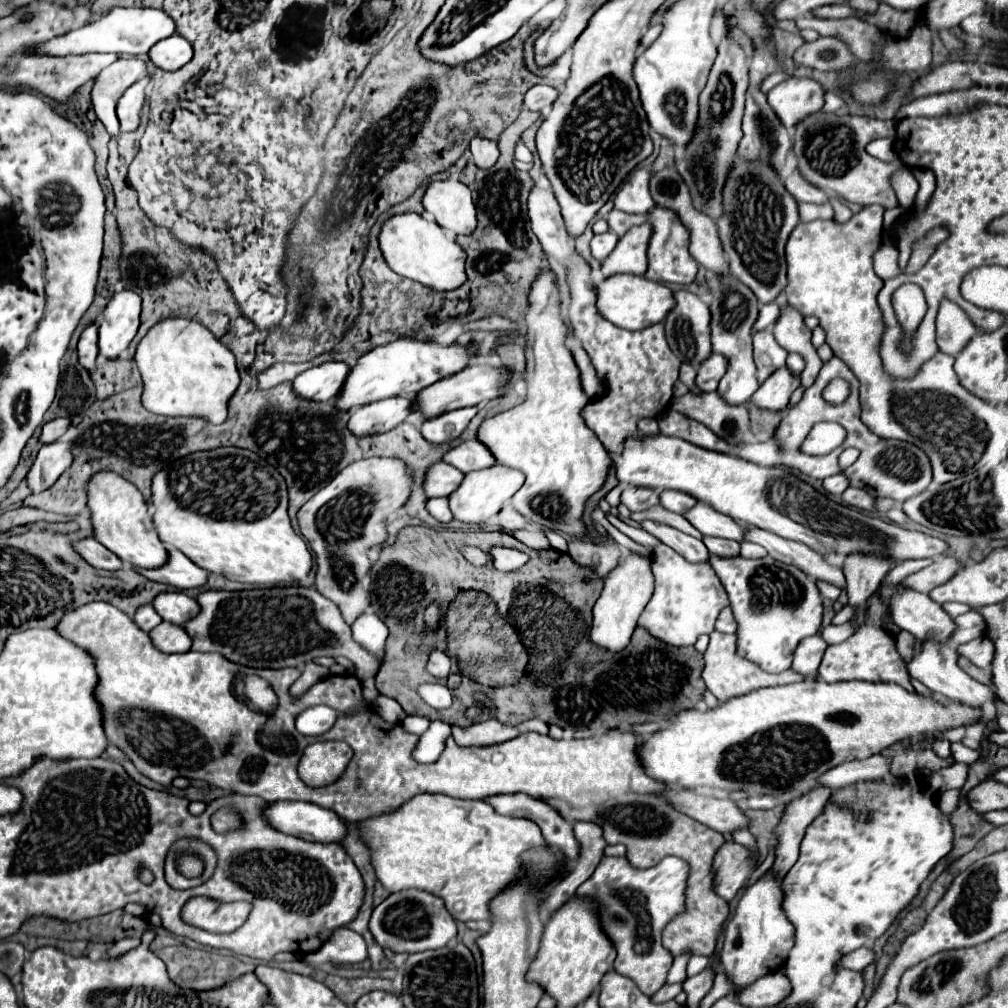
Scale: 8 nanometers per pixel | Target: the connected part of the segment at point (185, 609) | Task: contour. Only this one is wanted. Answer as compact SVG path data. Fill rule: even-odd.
M182 591L160 593L152 601L152 607L158 611L158 615L164 621L170 621L170 623L176 623L176 625L184 625L184 621L190 621L200 613L198 601L188 597Z

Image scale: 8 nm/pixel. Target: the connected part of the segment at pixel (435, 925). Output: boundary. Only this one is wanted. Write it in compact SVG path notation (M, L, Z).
M406 889L388 895L388 899L374 907L368 927L376 943L394 953L418 953L426 949L442 949L456 937L454 919L444 909L444 903L440 903L438 897L418 889Z

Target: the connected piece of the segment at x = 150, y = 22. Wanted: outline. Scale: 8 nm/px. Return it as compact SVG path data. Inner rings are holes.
M116 7L106 17L74 29L66 35L60 35L44 45L38 45L38 53L48 55L72 55L72 53L120 53L120 55L144 55L150 51L154 43L166 39L174 33L174 25L170 17L160 9L124 9ZM96 29L96 31L94 31Z

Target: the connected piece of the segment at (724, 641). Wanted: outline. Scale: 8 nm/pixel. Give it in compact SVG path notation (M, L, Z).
M713 631L710 634L710 645L704 653L704 671L702 671L702 679L706 683L706 689L710 693L716 695L716 699L724 701L728 697L738 697L738 695L744 695L744 693L750 693L750 691L756 691L756 689L762 689L762 687L772 687L772 685L786 685L786 683L796 683L796 681L802 681L802 677L798 673L794 673L792 669L784 671L784 673L778 673L778 675L770 675L770 673L764 673L758 665L752 665L750 661L744 661L742 657L736 655L736 635L724 634L718 631Z

